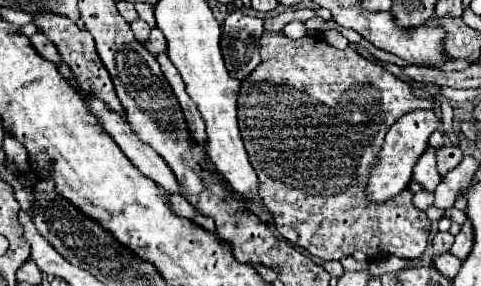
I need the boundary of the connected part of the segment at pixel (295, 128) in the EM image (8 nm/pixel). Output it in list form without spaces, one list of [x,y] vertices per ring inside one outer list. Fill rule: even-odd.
[[[264,33],[260,39],[260,57],[262,63],[252,71],[252,75],[242,81],[240,87],[240,95],[238,95],[238,123],[240,123],[240,133],[250,157],[250,163],[258,175],[258,195],[262,197],[264,205],[268,207],[268,211],[274,217],[276,223],[276,231],[288,239],[290,243],[306,249],[310,255],[332,261],[332,259],[342,259],[346,255],[352,255],[354,251],[362,251],[368,255],[368,259],[378,261],[384,259],[388,255],[396,255],[396,257],[404,257],[404,259],[418,259],[426,245],[428,245],[428,237],[430,237],[430,221],[426,217],[424,211],[420,211],[418,207],[414,207],[412,197],[414,193],[410,189],[404,189],[404,193],[398,193],[396,197],[392,197],[392,201],[384,201],[384,205],[376,205],[372,201],[368,201],[364,197],[364,189],[368,185],[368,173],[370,167],[376,165],[376,153],[380,153],[380,145],[384,143],[386,131],[396,123],[396,119],[400,119],[404,113],[416,111],[416,109],[434,109],[436,103],[432,97],[418,97],[412,93],[412,87],[404,81],[400,81],[398,77],[394,77],[390,71],[386,71],[382,65],[372,63],[368,59],[364,59],[356,49],[346,47],[346,49],[336,49],[332,45],[328,45],[324,39],[318,37],[302,37],[302,39],[288,39],[282,33]]]

